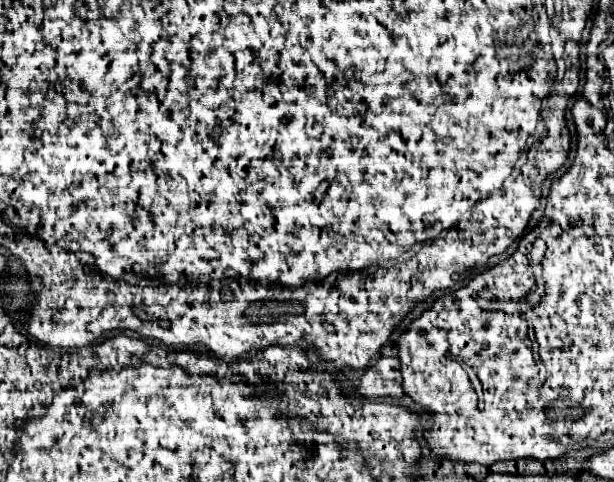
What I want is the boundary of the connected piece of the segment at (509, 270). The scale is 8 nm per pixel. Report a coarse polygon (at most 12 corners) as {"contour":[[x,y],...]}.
{"contour":[[513,253],[465,289],[487,299],[521,299],[533,291],[533,269]]}

